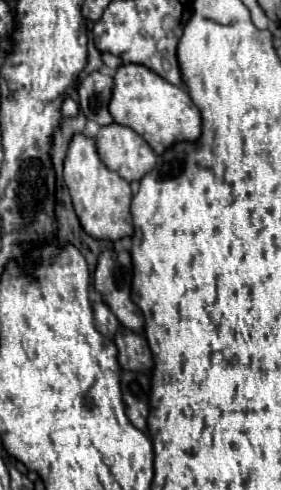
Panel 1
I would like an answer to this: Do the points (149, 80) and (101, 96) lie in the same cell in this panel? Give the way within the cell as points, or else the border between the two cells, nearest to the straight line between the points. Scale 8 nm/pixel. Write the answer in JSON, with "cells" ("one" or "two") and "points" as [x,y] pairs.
{"cells":"two","points":[[113,72],[114,87],[113,96],[111,102],[109,103],[109,111],[113,116],[114,122]]}

